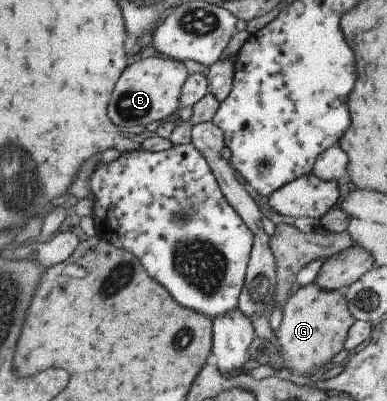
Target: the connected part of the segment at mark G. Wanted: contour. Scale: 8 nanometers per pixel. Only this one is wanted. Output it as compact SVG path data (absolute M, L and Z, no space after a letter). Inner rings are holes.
M315 283L303 285L286 300L282 316L274 335L279 345L277 353L282 361L281 369L292 375L310 377L320 367L343 349L347 331L353 326L353 317L345 305L340 291L325 291Z

